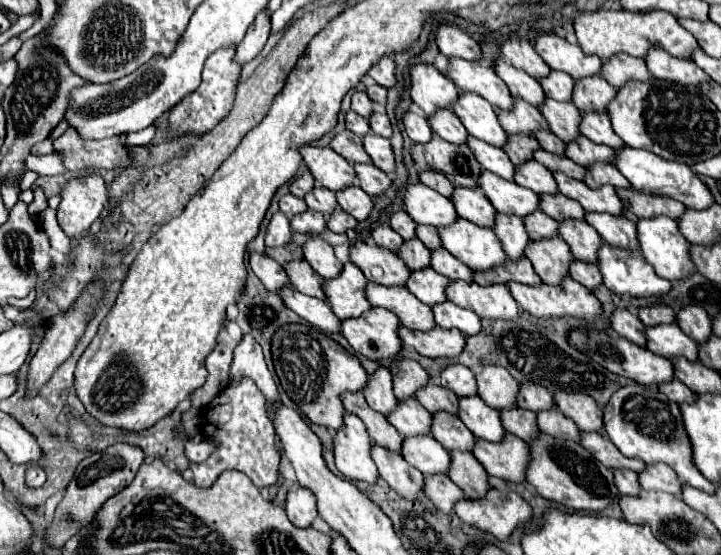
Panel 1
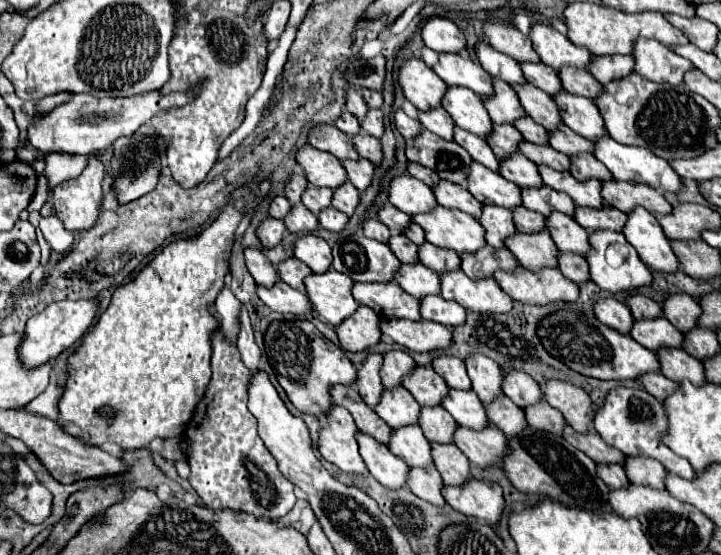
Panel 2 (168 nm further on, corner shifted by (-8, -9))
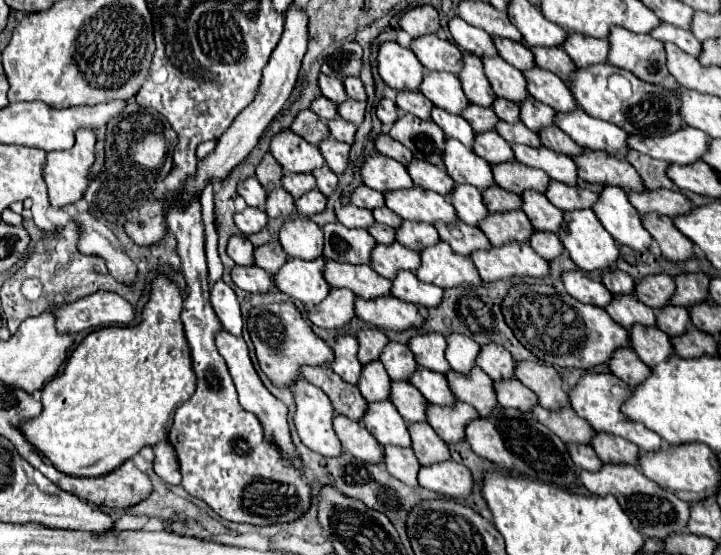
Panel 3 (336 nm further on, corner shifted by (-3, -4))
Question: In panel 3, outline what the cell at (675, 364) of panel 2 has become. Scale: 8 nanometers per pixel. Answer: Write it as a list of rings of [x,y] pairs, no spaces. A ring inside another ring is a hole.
[[[634,324],[628,330],[628,336],[630,336],[630,346],[638,354],[638,358],[650,368],[662,360],[668,360],[668,356],[674,354],[674,348],[670,346],[670,338],[658,328]]]

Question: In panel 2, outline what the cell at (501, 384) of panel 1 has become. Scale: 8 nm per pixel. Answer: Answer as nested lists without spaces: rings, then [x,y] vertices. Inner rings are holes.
[[[473,355],[469,361],[465,361],[469,379],[473,383],[473,391],[479,395],[479,399],[489,405],[499,395],[503,395],[503,369],[489,357]]]

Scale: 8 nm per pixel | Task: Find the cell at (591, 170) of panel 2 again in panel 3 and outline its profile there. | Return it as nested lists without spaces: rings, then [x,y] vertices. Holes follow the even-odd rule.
[[[558,126],[540,128],[538,136],[540,136],[542,146],[552,148],[552,150],[556,150],[556,152],[560,152],[560,154],[566,154],[566,156],[576,156],[576,154],[582,150],[582,148],[580,148],[576,142],[572,142],[572,140],[568,138],[568,134],[564,134]]]

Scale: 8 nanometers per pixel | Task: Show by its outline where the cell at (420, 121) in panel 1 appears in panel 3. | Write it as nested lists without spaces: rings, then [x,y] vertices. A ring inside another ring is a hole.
[[[382,98],[382,100],[378,102],[378,106],[376,106],[376,116],[378,116],[380,122],[388,128],[388,126],[392,126],[394,120],[398,118],[398,108],[396,108],[396,104],[394,104],[392,100]]]

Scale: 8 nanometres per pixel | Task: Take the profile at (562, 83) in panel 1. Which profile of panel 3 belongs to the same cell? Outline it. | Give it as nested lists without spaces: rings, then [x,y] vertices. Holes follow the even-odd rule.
[[[492,36],[494,46],[498,50],[498,54],[512,66],[516,66],[518,70],[528,70],[534,66],[532,62],[532,52],[528,52],[528,48],[524,48],[520,42],[508,40],[508,38],[500,38],[500,36]]]

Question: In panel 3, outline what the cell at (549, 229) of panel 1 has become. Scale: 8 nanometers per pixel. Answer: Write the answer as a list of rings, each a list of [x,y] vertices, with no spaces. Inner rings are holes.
[[[496,184],[482,190],[482,200],[490,212],[504,212],[504,210],[520,208],[520,196],[514,192],[508,192]]]

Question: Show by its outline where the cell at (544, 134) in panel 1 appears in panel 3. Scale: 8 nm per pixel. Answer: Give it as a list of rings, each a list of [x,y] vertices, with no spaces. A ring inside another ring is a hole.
[[[496,98],[494,104],[492,104],[492,110],[496,112],[496,116],[500,120],[506,120],[510,124],[518,122],[518,104],[512,104],[510,100],[504,100],[504,98]]]

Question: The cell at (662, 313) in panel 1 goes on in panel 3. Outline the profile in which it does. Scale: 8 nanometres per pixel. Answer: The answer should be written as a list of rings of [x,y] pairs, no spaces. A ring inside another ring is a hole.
[[[606,270],[602,274],[602,284],[612,294],[632,294],[634,292],[634,280],[622,270]]]

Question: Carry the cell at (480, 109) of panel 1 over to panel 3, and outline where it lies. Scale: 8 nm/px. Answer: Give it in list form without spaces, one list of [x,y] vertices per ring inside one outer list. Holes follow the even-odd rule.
[[[424,72],[424,80],[420,84],[420,92],[434,104],[440,106],[452,114],[460,114],[466,104],[468,98],[460,88],[460,80],[458,76],[450,74],[450,72]]]

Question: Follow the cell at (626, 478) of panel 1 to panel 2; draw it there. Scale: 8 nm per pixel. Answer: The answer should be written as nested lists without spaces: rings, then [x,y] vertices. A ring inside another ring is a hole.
[[[597,465],[597,473],[611,489],[625,489],[631,485],[621,465]]]

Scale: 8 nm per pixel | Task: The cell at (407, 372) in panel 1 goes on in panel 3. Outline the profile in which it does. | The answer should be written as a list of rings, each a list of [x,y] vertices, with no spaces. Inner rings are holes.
[[[378,328],[358,330],[356,340],[358,340],[358,360],[360,360],[360,364],[368,364],[368,362],[376,360],[380,356],[380,350],[388,342],[386,334]]]

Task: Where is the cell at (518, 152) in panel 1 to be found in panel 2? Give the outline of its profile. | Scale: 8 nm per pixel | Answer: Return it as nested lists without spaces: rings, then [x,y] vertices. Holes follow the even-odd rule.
[[[493,125],[493,137],[489,137],[487,143],[493,147],[493,153],[499,159],[507,159],[519,153],[521,141],[523,137],[517,129],[513,129],[513,125]]]

